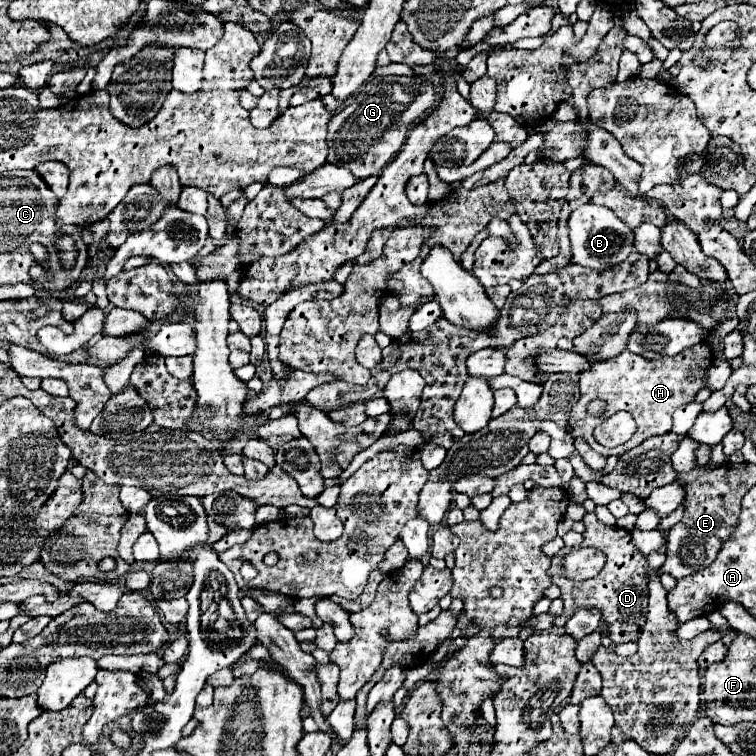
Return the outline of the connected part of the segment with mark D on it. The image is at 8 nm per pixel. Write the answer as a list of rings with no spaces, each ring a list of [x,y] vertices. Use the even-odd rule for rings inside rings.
[[[588,513],[584,517],[586,531],[583,533],[581,547],[596,547],[606,553],[606,567],[602,573],[598,573],[596,579],[590,581],[572,581],[563,575],[554,575],[554,569],[560,568],[562,555],[552,557],[551,567],[548,575],[552,583],[560,587],[562,595],[560,599],[564,601],[564,613],[562,617],[572,617],[578,609],[596,608],[606,611],[604,621],[608,623],[608,635],[614,645],[636,641],[638,633],[642,631],[642,625],[646,623],[646,613],[648,613],[648,561],[646,557],[636,549],[636,545],[630,539],[630,531],[622,527],[608,527],[596,519],[594,513]]]

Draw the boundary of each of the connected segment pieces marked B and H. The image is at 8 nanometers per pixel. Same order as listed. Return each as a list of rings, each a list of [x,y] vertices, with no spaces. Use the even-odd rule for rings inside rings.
[[[582,205],[578,207],[568,221],[570,229],[570,245],[572,245],[572,257],[576,265],[590,267],[596,271],[606,271],[622,261],[628,259],[630,253],[634,253],[634,235],[632,231],[614,215],[610,209],[600,205]]]
[[[700,341],[694,347],[684,349],[682,353],[678,353],[678,367],[670,361],[670,359],[644,359],[636,353],[630,351],[622,351],[620,355],[606,359],[606,361],[594,361],[592,367],[588,371],[584,371],[580,375],[580,401],[572,407],[570,411],[570,431],[574,437],[582,437],[588,441],[588,445],[596,451],[602,453],[604,457],[608,455],[622,455],[624,451],[640,445],[644,439],[652,437],[652,435],[664,435],[672,429],[672,413],[686,403],[692,403],[696,393],[704,387],[704,379],[706,379],[706,369],[710,367],[710,363],[714,361],[712,349],[708,347],[706,341]],[[592,399],[602,399],[608,403],[608,409],[604,415],[600,417],[592,417],[586,411],[586,405]],[[618,411],[628,411],[632,413],[638,429],[634,433],[634,437],[616,447],[616,449],[606,449],[600,443],[594,441],[592,431],[596,425],[600,425],[602,421],[606,421],[606,417],[618,413]]]

